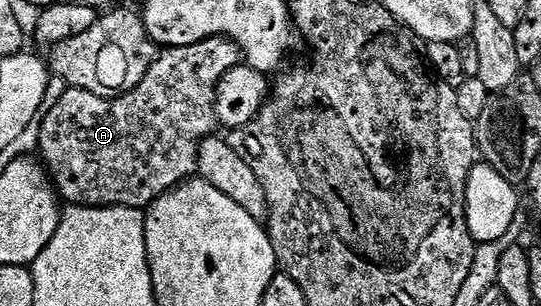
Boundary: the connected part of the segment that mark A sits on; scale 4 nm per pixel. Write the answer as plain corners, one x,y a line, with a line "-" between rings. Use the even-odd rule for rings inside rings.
204,39
195,45
164,48
147,69
143,81
116,99
104,99
78,87
69,87
54,107
44,112
39,133
39,155
58,196
74,207
145,209
186,179
194,178
199,145
219,127
213,108
217,82
242,59
240,47
230,39

